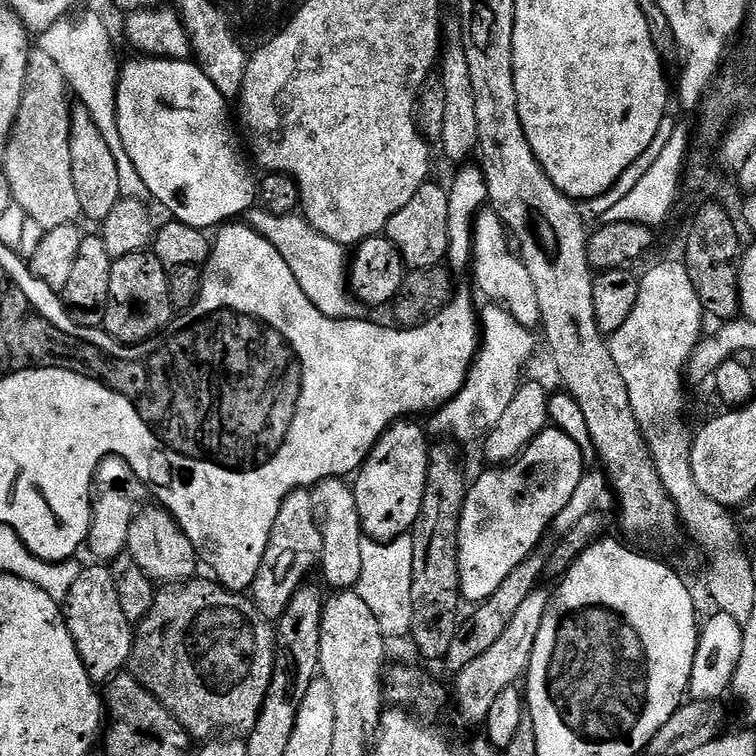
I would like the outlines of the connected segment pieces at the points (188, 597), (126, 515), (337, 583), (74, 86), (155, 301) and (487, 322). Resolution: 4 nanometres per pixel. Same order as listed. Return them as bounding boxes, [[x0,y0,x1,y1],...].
[[130,578,276,742],[86,456,145,562],[314,478,362,590],[39,12,148,198],[103,251,174,344],[426,303,536,442]]

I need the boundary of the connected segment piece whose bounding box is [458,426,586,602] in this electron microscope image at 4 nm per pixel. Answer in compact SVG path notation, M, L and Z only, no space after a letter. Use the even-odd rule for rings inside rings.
M549 426L538 433L526 446L521 456L517 456L510 466L492 466L489 472L471 481L468 497L464 499L458 530L458 574L460 575L460 595L465 601L479 602L490 598L498 586L502 586L506 574L517 568L527 556L533 555L540 539L551 529L556 516L562 514L562 506L570 502L578 482L582 482L586 465L580 444L568 432Z

